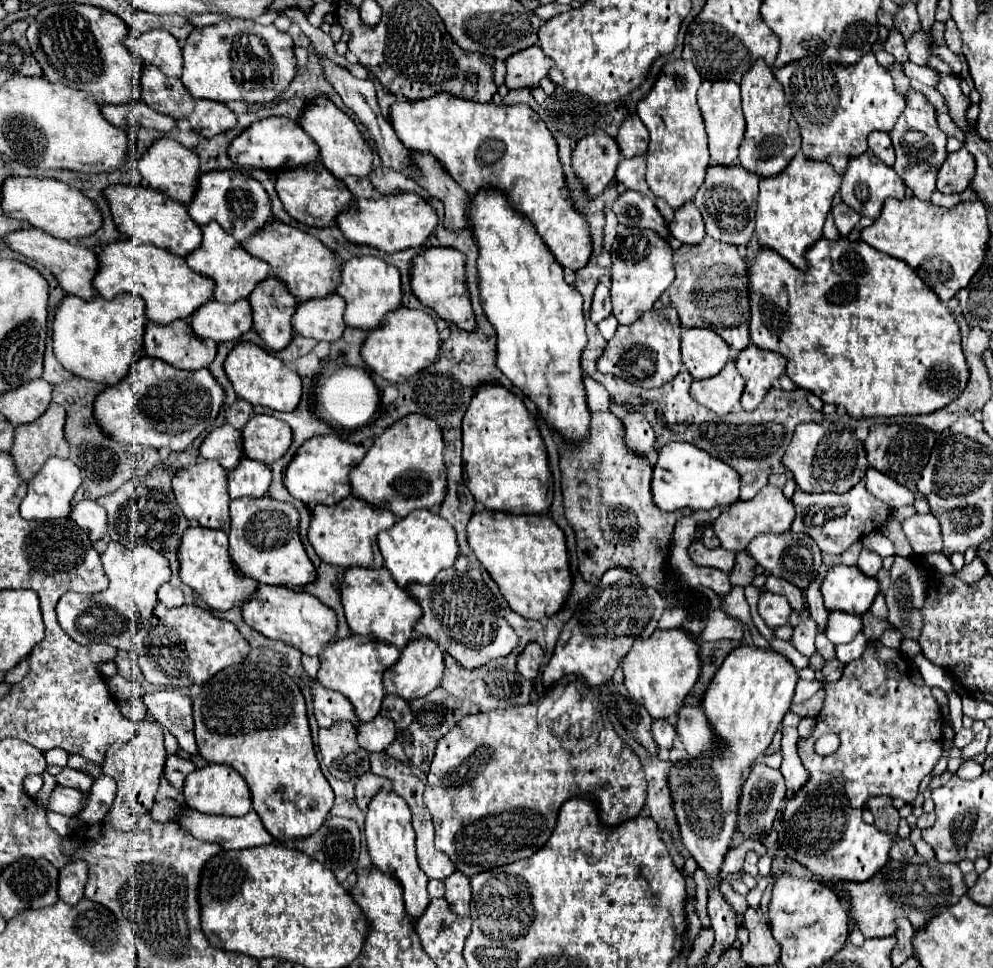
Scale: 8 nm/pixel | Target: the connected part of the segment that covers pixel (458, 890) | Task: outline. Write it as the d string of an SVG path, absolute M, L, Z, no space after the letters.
M460 870L450 874L446 880L446 900L450 904L450 910L458 916L470 914L470 880Z

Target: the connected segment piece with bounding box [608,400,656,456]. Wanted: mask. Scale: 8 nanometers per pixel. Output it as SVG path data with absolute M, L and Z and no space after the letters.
M610 400L608 410L614 412L614 416L618 416L624 426L626 446L630 450L638 450L638 454L642 454L642 456L648 456L654 450L656 436L654 436L650 422L646 422L644 414L638 414L636 410L628 410L628 406L622 406L614 400Z

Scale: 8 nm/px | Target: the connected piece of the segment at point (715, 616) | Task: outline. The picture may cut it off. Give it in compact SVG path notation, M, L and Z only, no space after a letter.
M710 610L708 612L708 624L706 624L706 630L700 634L702 640L720 640L720 638L732 638L732 640L740 640L744 634L742 630L742 624L724 614L722 610Z

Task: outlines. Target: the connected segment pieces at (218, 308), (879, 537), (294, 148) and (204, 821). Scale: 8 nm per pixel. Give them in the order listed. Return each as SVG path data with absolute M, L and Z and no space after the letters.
M216 300L206 302L192 314L190 322L198 338L214 340L216 344L230 342L252 330L252 310L248 300L222 304Z
M874 532L874 534L866 534L866 538L862 538L864 548L870 548L872 552L878 552L880 556L894 556L894 544L890 542L890 538L882 532Z
M264 118L260 122L250 124L240 136L236 136L228 148L228 156L238 166L248 168L262 168L268 172L278 170L294 170L298 166L314 164L318 160L318 146L316 142L302 130L296 120L290 118Z
M184 810L178 824L192 832L192 836L220 844L224 850L242 850L264 844L274 844L274 838L266 834L258 814L250 810L242 818L214 818L196 810Z

